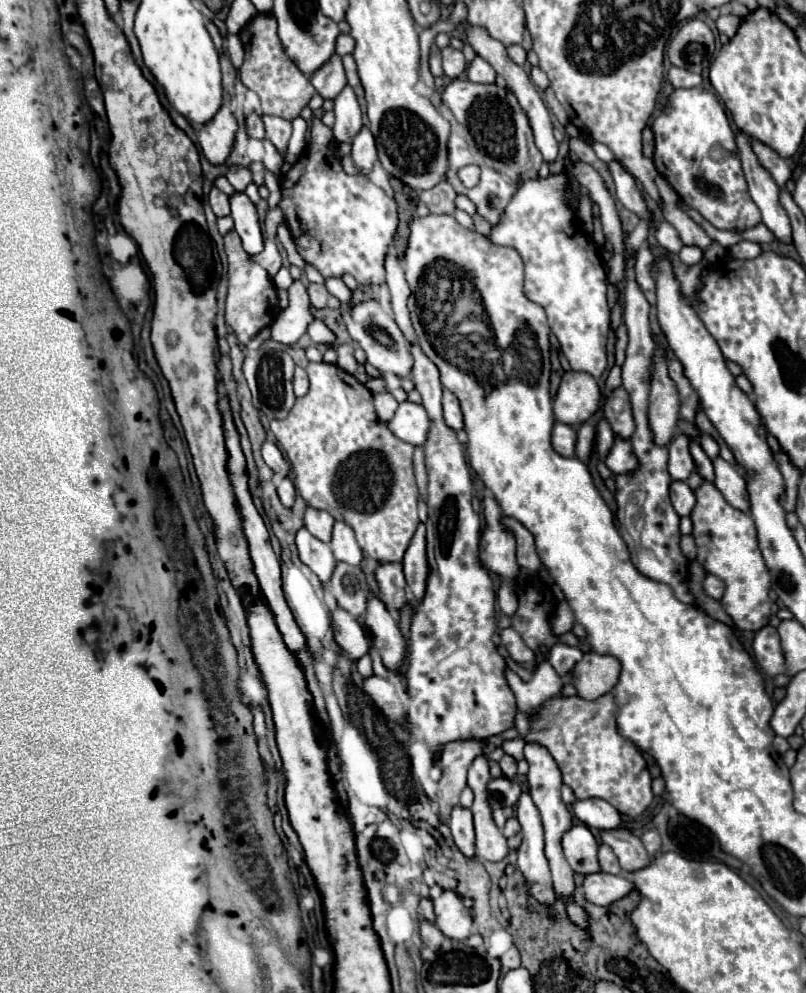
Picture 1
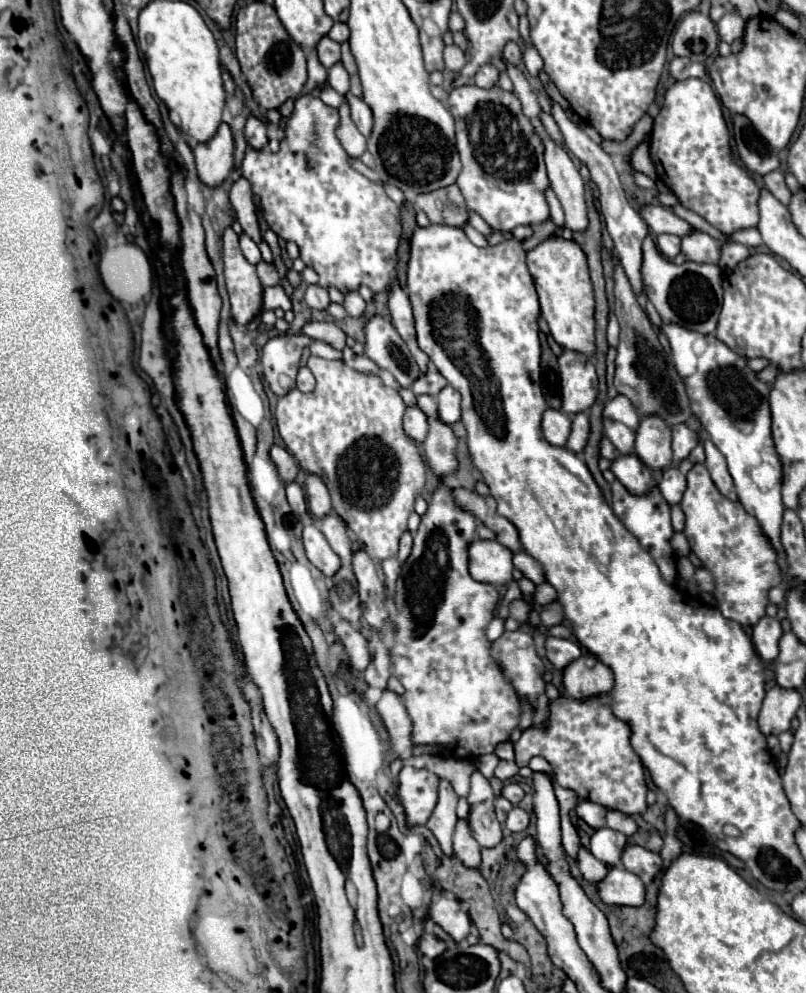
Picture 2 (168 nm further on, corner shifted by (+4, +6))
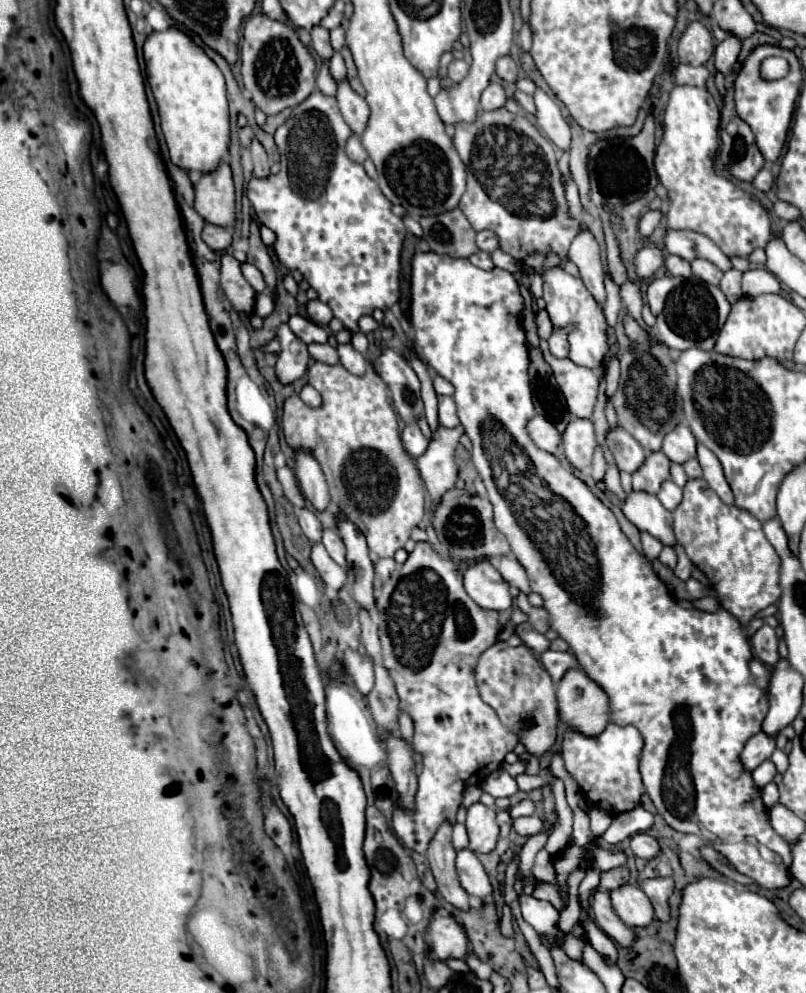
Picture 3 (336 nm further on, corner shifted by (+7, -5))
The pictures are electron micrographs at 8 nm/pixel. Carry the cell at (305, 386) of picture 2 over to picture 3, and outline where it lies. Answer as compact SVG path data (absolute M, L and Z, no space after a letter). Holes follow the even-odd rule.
M306 385L306 387L300 391L300 399L302 399L308 407L320 407L320 405L322 405L322 397L320 397L320 393L318 393L312 385Z

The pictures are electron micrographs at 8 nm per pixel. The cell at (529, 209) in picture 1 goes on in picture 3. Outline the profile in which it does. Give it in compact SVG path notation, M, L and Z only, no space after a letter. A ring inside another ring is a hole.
M556 329L552 335L550 335L550 339L548 339L548 343L550 343L550 353L554 355L554 357L568 357L568 341L566 341L566 335L568 335L568 329Z

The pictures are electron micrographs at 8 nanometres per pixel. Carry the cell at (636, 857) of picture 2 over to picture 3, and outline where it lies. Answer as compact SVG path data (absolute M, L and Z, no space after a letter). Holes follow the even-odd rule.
M666 877L666 879L648 879L648 881L640 883L640 887L648 895L648 899L652 901L656 917L660 921L670 921L668 899L670 899L670 895L674 891L674 881L670 877Z

